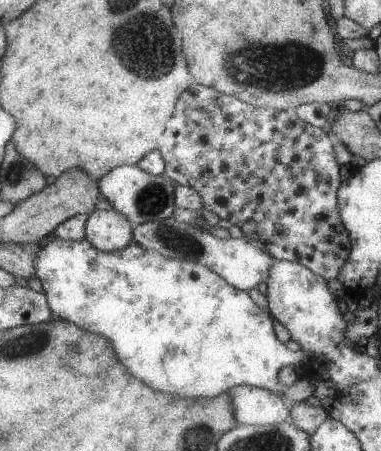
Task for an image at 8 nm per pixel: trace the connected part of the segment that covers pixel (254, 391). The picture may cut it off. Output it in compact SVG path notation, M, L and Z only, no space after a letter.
M239 385L231 388L238 425L283 424L291 414L284 397L259 386Z

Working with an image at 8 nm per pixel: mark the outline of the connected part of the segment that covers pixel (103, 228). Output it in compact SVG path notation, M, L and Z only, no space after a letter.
M114 208L96 210L87 222L86 239L103 252L117 252L134 242L134 228L129 218Z

